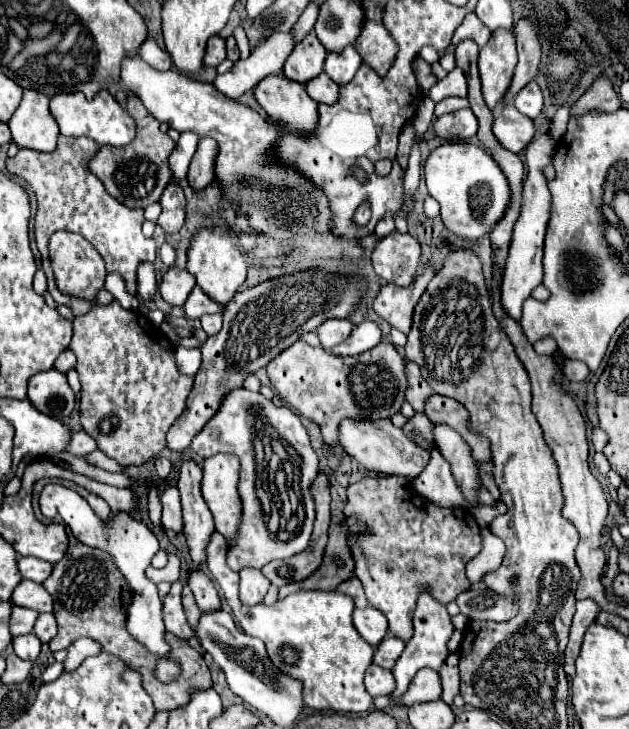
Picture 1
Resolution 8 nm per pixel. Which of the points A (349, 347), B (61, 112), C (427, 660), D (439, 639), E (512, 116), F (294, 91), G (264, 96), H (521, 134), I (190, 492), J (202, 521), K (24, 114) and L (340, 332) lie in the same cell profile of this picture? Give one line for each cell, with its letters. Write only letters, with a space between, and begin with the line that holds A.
A
B
C D
E H
F G
I J
K
L

